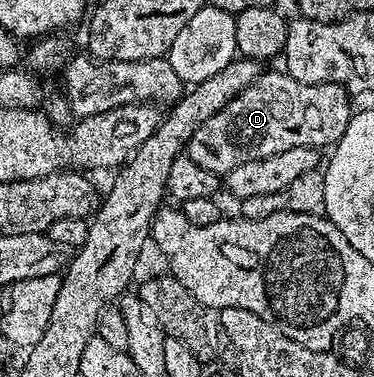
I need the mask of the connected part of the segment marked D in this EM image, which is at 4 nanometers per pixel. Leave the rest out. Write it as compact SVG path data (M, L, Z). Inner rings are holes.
M285 70L263 71L220 114L212 114L208 122L198 125L186 144L185 155L206 170L225 174L244 162L272 158L272 154L292 150L292 146L322 150L325 144L337 144L345 134L352 115L350 100L351 93L340 84L301 84Z

